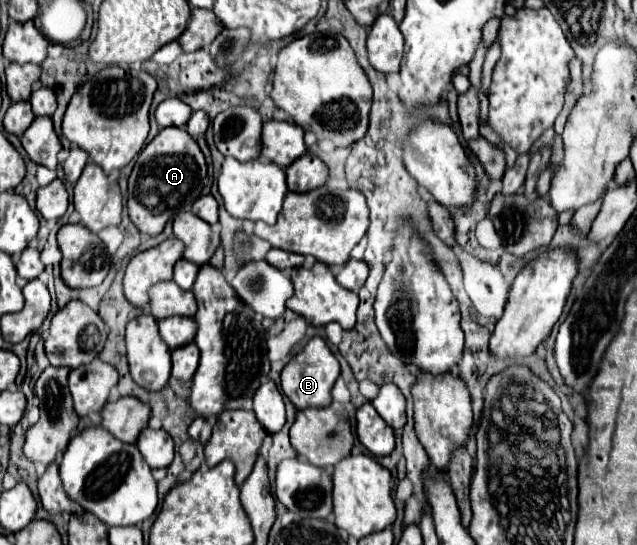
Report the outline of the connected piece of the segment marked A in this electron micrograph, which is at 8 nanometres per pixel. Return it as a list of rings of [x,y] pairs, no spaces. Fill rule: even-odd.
[[[168,98],[156,108],[156,122],[160,124],[158,136],[146,144],[146,148],[138,154],[132,174],[128,178],[128,214],[134,226],[150,236],[156,236],[164,230],[166,222],[174,218],[178,212],[190,210],[192,202],[202,196],[202,188],[206,182],[206,160],[196,140],[184,130],[190,118],[190,106],[178,98]]]

